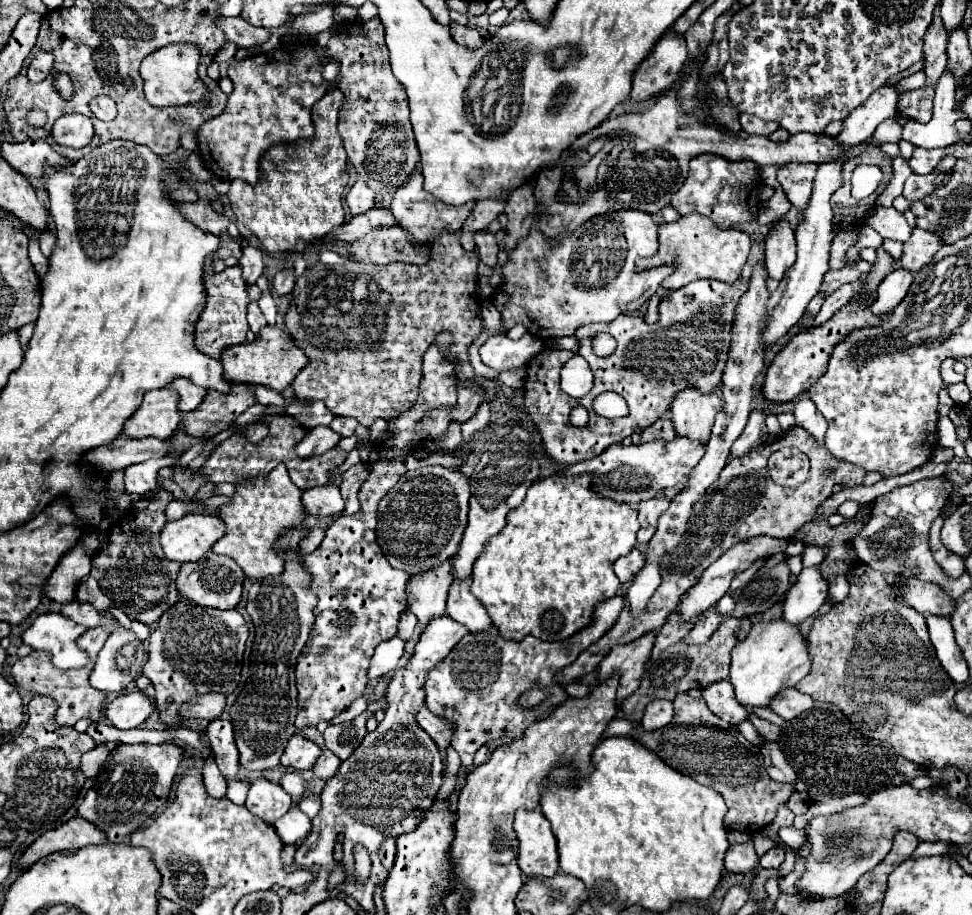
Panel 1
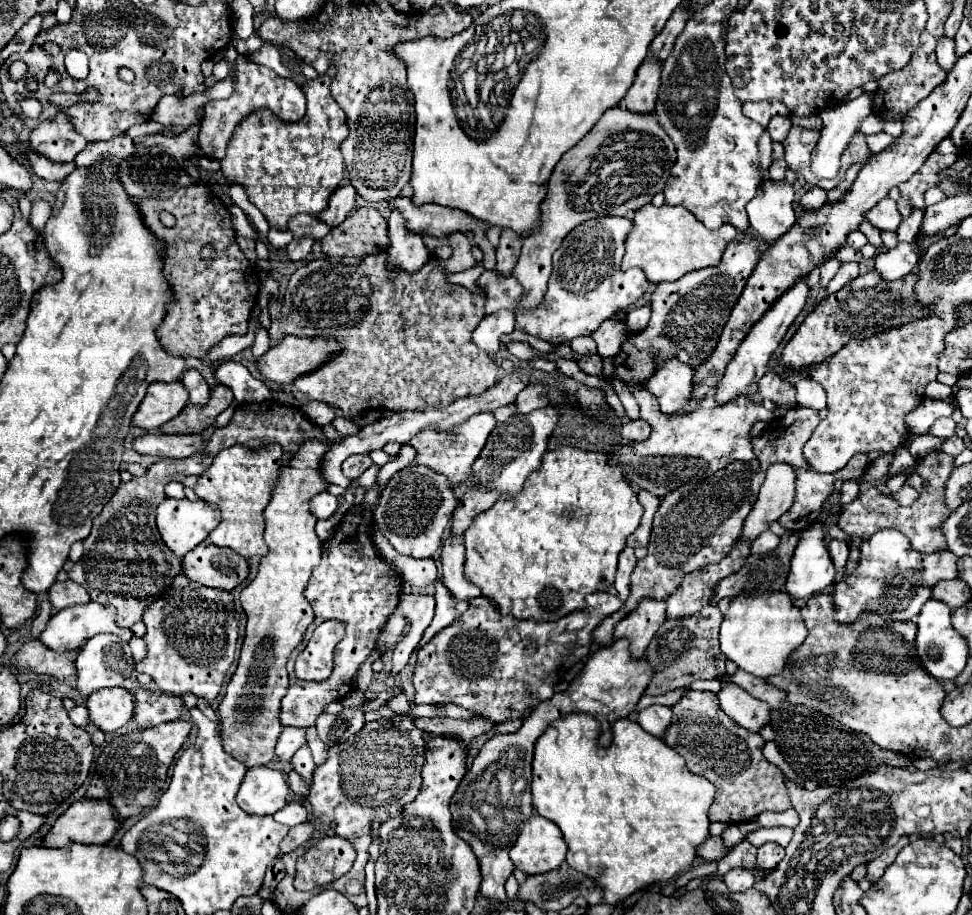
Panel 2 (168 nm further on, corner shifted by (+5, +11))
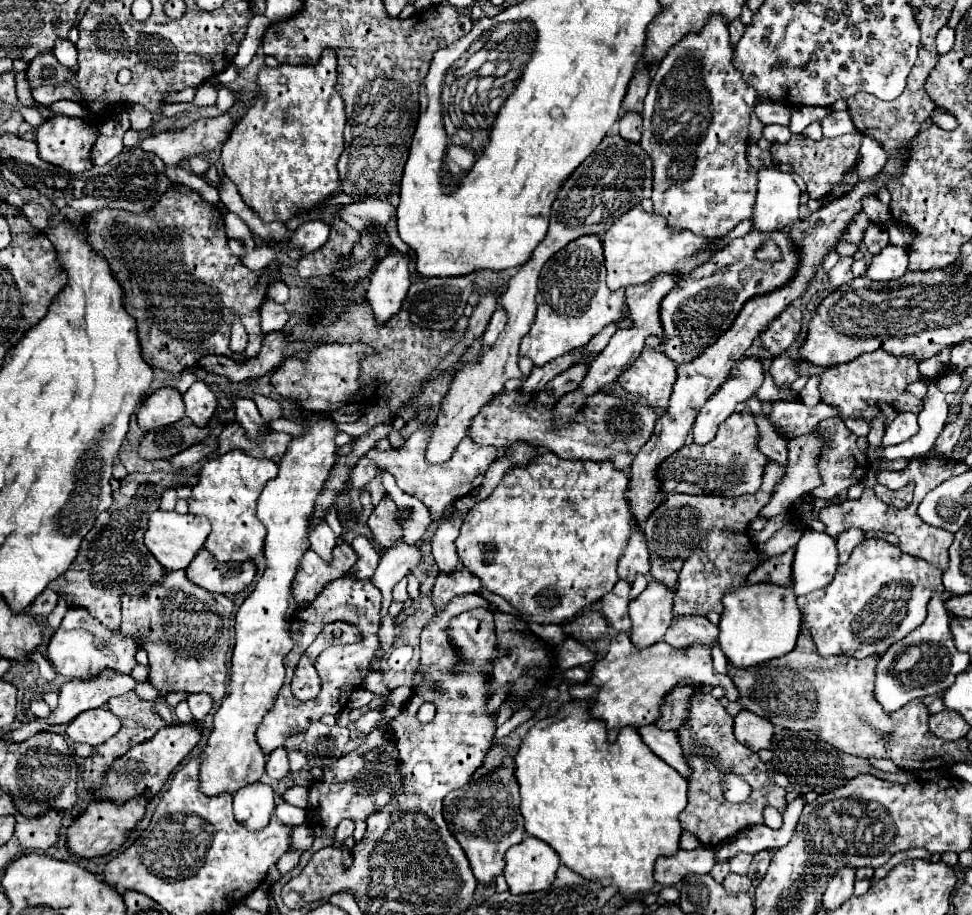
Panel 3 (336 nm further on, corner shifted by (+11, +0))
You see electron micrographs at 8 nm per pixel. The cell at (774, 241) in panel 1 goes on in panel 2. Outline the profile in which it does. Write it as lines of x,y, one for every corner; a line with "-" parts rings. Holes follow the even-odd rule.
787,179
763,181
759,193
749,201
749,223
767,243
777,241
795,225
795,191

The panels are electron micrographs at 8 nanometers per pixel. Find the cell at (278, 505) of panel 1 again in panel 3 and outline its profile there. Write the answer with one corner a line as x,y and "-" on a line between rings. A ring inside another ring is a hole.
227,452
219,458
211,458
199,472
199,482
193,486
193,494
187,500
191,514
203,514
211,522
211,534
205,540
205,548
219,562
245,562
263,552
265,528
255,516
257,498
267,484
275,478
279,466
269,458
253,458
245,452

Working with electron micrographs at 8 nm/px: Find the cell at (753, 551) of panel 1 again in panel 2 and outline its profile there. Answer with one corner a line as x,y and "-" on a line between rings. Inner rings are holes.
775,463
767,469
767,477
759,489
755,505
745,519
741,539
755,539
771,521
777,521
795,499
795,469
787,463

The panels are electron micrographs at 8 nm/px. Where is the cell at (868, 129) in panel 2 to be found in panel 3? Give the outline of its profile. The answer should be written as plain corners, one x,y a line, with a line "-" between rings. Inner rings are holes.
831,112
823,122
823,136
825,138
837,138
841,134
849,134
849,132
857,132
849,112

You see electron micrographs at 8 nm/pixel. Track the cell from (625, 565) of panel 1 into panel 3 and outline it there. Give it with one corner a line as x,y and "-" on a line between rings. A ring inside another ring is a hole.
619,580
613,590
603,596
603,616
607,622
617,630
617,632
627,632
631,626
629,614
627,614
627,604
629,604
629,592
631,584
627,580

